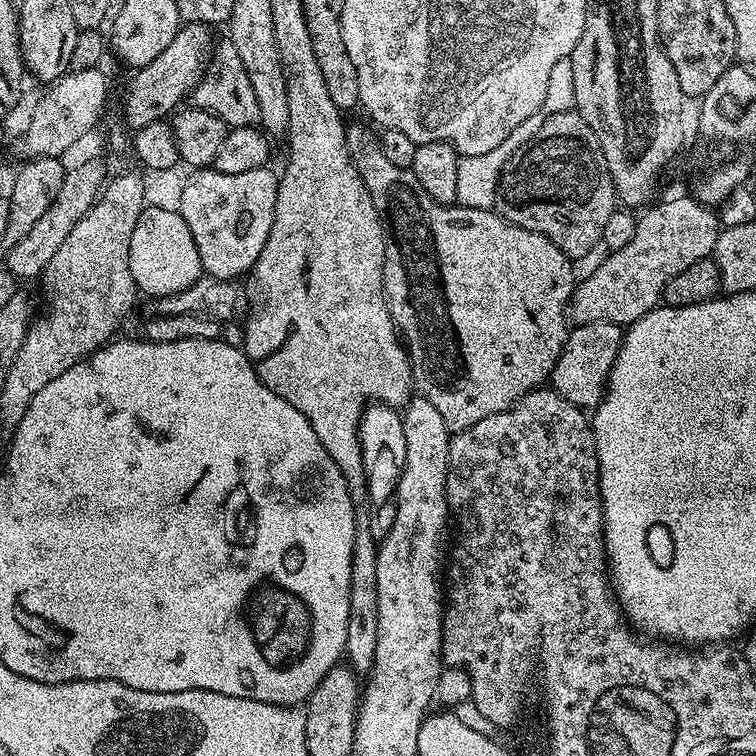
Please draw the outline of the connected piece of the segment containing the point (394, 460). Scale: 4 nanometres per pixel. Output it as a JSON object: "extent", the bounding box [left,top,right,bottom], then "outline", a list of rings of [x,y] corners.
{"extent":[360,403,406,526],"outline":[[[369,403],[360,419],[360,449],[364,455],[368,500],[376,507],[372,516],[381,526],[387,526],[392,523],[396,513],[396,502],[393,496],[406,454],[406,430],[403,415],[388,404]]]}

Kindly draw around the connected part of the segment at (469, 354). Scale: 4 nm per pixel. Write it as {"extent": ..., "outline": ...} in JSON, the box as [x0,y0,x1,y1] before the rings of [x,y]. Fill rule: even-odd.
{"extent":[344,123,578,434],"outline":[[[349,123],[344,137],[350,158],[378,210],[380,221],[384,224],[384,296],[388,299],[392,321],[396,324],[412,361],[412,382],[415,391],[425,396],[430,406],[434,406],[434,410],[442,414],[449,433],[452,434],[474,426],[474,422],[482,422],[482,418],[490,414],[498,414],[513,407],[521,396],[528,395],[537,386],[543,385],[540,384],[543,380],[545,383],[551,377],[560,357],[560,351],[564,349],[564,344],[568,341],[570,331],[568,315],[572,302],[572,291],[576,289],[578,283],[578,276],[572,273],[573,261],[565,252],[558,250],[558,246],[554,246],[550,238],[542,234],[534,234],[522,226],[514,226],[509,220],[503,220],[495,210],[434,202],[434,198],[430,198],[430,194],[422,190],[411,168],[394,166],[394,162],[387,160],[386,154],[382,154],[382,146],[377,133],[375,131],[372,133],[366,125]]]}

